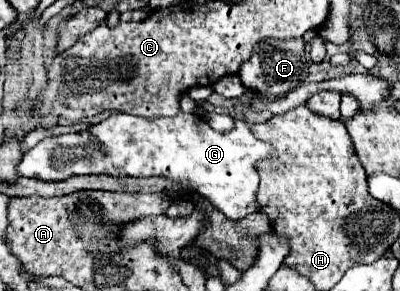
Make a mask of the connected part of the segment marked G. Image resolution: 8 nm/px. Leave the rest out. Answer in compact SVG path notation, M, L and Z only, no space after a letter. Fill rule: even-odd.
M245 101L235 103L235 127L227 133L217 133L209 127L209 123L201 117L195 117L191 113L177 113L175 117L137 117L129 113L115 113L109 119L93 125L87 131L77 133L65 133L59 137L47 137L41 143L37 143L33 149L29 149L19 167L17 173L21 177L35 177L41 181L63 181L73 175L111 175L111 177L163 177L173 181L175 185L189 189L191 193L199 193L201 197L207 197L207 201L219 209L225 217L237 221L249 215L249 209L255 207L255 195L259 187L259 173L257 163L263 159L269 159L275 151L273 145L267 141L257 139L249 123L245 121L245 111L251 105Z

